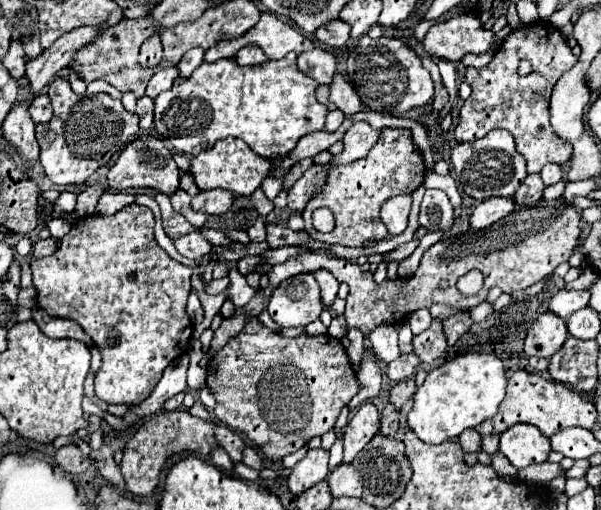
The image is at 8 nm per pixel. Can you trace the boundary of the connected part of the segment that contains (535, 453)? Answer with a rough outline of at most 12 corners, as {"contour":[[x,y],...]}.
{"contour":[[519,423],[501,435],[511,465],[547,461],[551,441]]}

